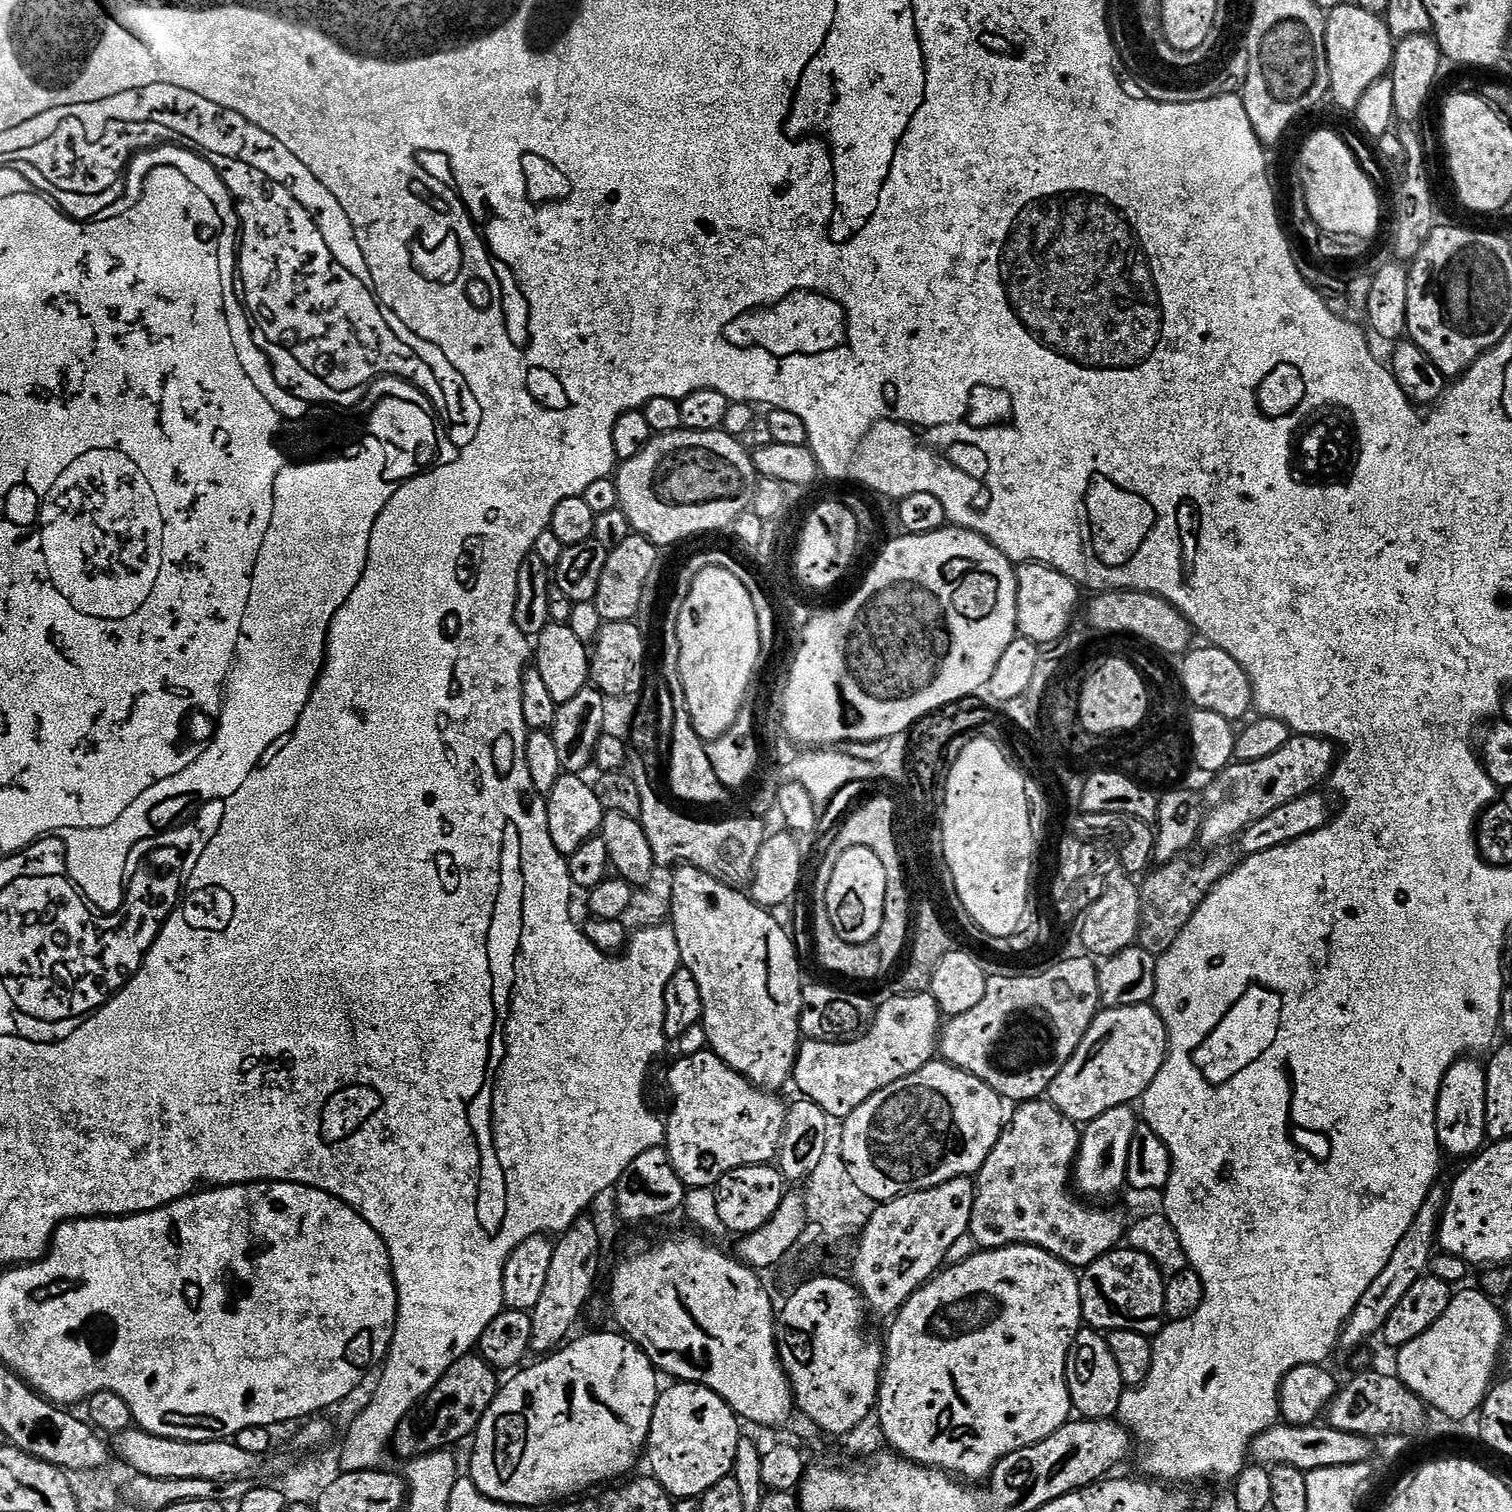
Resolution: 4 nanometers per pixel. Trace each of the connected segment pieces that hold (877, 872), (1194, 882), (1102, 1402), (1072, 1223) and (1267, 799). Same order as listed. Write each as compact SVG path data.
M854 846L838 858L830 886L826 890L826 910L835 930L850 944L865 944L880 935L884 907L886 906L886 866L882 866L874 850Z
M1216 850L1205 860L1184 860L1188 858L1177 858L1168 864L1153 867L1153 872L1145 878L1140 889L1140 934L1138 946L1146 950L1150 955L1160 957L1174 946L1178 934L1186 930L1186 922L1198 910L1198 906L1211 894L1212 887L1227 876L1230 871L1228 856L1224 850Z
M1096 1330L1077 1332L1068 1351L1068 1393L1075 1415L1085 1420L1111 1420L1119 1413L1125 1391L1118 1362L1114 1362L1114 1354L1110 1354L1107 1339Z
M1047 1099L1030 1100L1019 1105L1020 1108L1016 1113L1007 1117L1003 1130L1000 1132L998 1142L994 1146L994 1150L990 1150L990 1154L986 1158L986 1162L976 1173L974 1183L976 1185L976 1197L974 1198L974 1210L970 1218L970 1226L968 1227L968 1235L974 1238L977 1249L987 1250L990 1248L1009 1248L1012 1244L1029 1244L1035 1248L1046 1250L1050 1254L1054 1254L1054 1258L1058 1258L1062 1263L1068 1264L1073 1270L1083 1270L1089 1268L1091 1264L1098 1258L1102 1258L1107 1252L1113 1248L1121 1247L1122 1241L1126 1236L1126 1220L1124 1224L1124 1216L1120 1212L1115 1212L1112 1208L1104 1208L1108 1206L1093 1206L1091 1203L1085 1202L1074 1191L1074 1169L1076 1166L1076 1156L1080 1152L1081 1129L1076 1121L1066 1118L1057 1108Z
M1293 735L1282 746L1270 754L1270 758L1262 758L1258 762L1241 764L1233 762L1224 769L1224 797L1213 806L1200 825L1198 837L1199 847L1216 850L1227 840L1235 841L1245 828L1258 822L1258 818L1266 818L1278 806L1286 806L1286 802L1294 802L1294 798L1302 798L1306 794L1317 791L1320 783L1327 781L1332 775L1338 759L1337 745L1323 736Z

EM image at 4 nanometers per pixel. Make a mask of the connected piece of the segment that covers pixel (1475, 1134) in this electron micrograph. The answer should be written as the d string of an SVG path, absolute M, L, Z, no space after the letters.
M1461 1058L1442 1078L1436 1103L1436 1129L1441 1153L1472 1158L1485 1147L1486 1130L1486 1068L1476 1058Z

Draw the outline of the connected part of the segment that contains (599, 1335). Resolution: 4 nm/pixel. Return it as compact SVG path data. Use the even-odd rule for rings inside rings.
M611 1331L592 1332L589 1336L578 1337L579 1335L577 1335L575 1339L565 1343L559 1350L537 1359L540 1360L537 1364L530 1365L531 1363L529 1363L527 1366L521 1367L515 1374L509 1375L512 1376L509 1380L505 1379L501 1383L499 1394L494 1398L494 1402L490 1402L490 1410L486 1410L482 1422L476 1427L474 1433L476 1445L472 1448L472 1472L470 1472L470 1479L474 1482L474 1486L478 1486L478 1490L486 1498L497 1500L503 1504L513 1504L522 1510L540 1508L543 1504L555 1506L561 1502L571 1501L581 1494L591 1493L609 1482L616 1482L621 1478L627 1477L629 1475L627 1472L635 1466L636 1459L639 1456L641 1459L648 1443L650 1422L654 1418L654 1406L656 1405L656 1397L658 1395L658 1387L656 1388L658 1370L652 1365L650 1358L643 1352L639 1344L635 1344L635 1342L619 1331Z

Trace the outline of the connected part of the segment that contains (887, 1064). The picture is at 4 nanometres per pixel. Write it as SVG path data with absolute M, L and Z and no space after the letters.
M931 991L919 992L913 996L889 995L884 1005L875 1009L872 1025L863 1036L845 1044L831 1044L821 1040L805 1039L796 1055L796 1065L792 1071L792 1080L801 1097L812 1100L830 1118L849 1116L866 1098L886 1090L894 1082L922 1070L922 1066L931 1064L938 1052L940 1033L942 1031L942 1013L932 997Z

